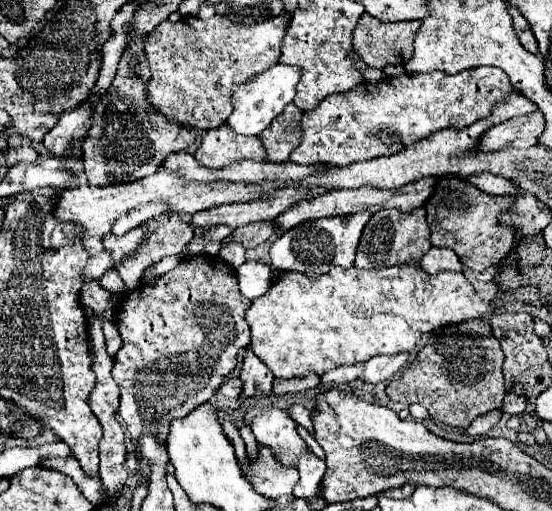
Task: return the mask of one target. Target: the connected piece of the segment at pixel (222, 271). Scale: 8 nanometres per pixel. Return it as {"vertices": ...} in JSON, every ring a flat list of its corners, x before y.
{"vertices":[[195,255,195,257,185,257,173,271,165,273,155,285,141,285,137,287,135,291,131,291,129,295,125,295,123,299,123,305,117,309,115,313,115,323,121,331,121,339,123,339,123,347,117,351,115,355,115,365,113,365,113,379,115,383,119,385,121,389,121,403,119,403,119,417,125,421,129,433,131,433,131,439,133,439,133,445,135,445,135,455,139,457,141,461,141,477,147,477,149,475,149,465,141,459,139,451,137,451,137,439,141,433,149,431,153,435,159,437,159,441,165,441,167,435,169,435,169,423,177,417,185,417,195,405,201,405,205,401,209,401,215,391,219,389,219,385,225,381,225,377,235,369,237,365,237,353,249,345,249,327,247,327,247,321,245,321,245,311,247,307,251,305,251,301,247,297,241,295,239,287,237,287,237,277,235,277,235,269,229,267,219,255]]}

